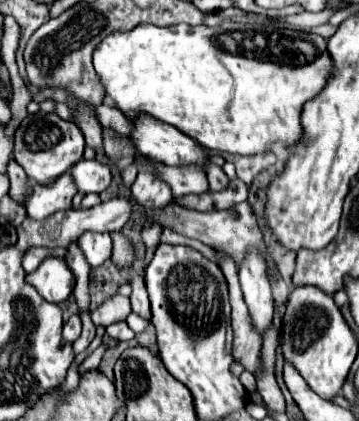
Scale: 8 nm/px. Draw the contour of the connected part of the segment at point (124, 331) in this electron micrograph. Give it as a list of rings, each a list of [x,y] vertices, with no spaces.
[[[122,321],[122,323],[114,323],[114,325],[108,325],[106,327],[106,333],[110,335],[110,337],[114,337],[114,339],[118,339],[118,341],[126,341],[126,343],[130,343],[134,337],[136,337],[136,333]]]

